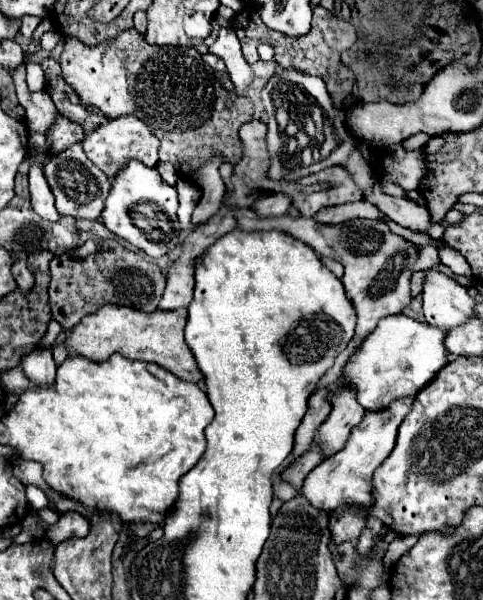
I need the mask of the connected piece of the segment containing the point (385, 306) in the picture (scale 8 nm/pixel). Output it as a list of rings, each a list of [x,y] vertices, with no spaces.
[[[252,208],[236,210],[236,220],[238,220],[238,228],[248,230],[248,232],[250,230],[272,230],[272,228],[284,230],[296,236],[298,240],[304,240],[306,244],[314,246],[314,250],[320,256],[338,260],[344,266],[342,284],[346,288],[346,296],[356,308],[356,318],[358,318],[356,334],[354,334],[354,340],[358,342],[358,346],[354,354],[360,350],[364,338],[378,326],[378,322],[384,316],[400,314],[412,302],[410,278],[412,278],[412,266],[418,260],[418,248],[416,244],[390,232],[388,224],[380,220],[354,218],[342,224],[322,224],[302,214],[298,218],[290,214],[284,214],[278,218],[272,218],[272,216],[262,218]]]

